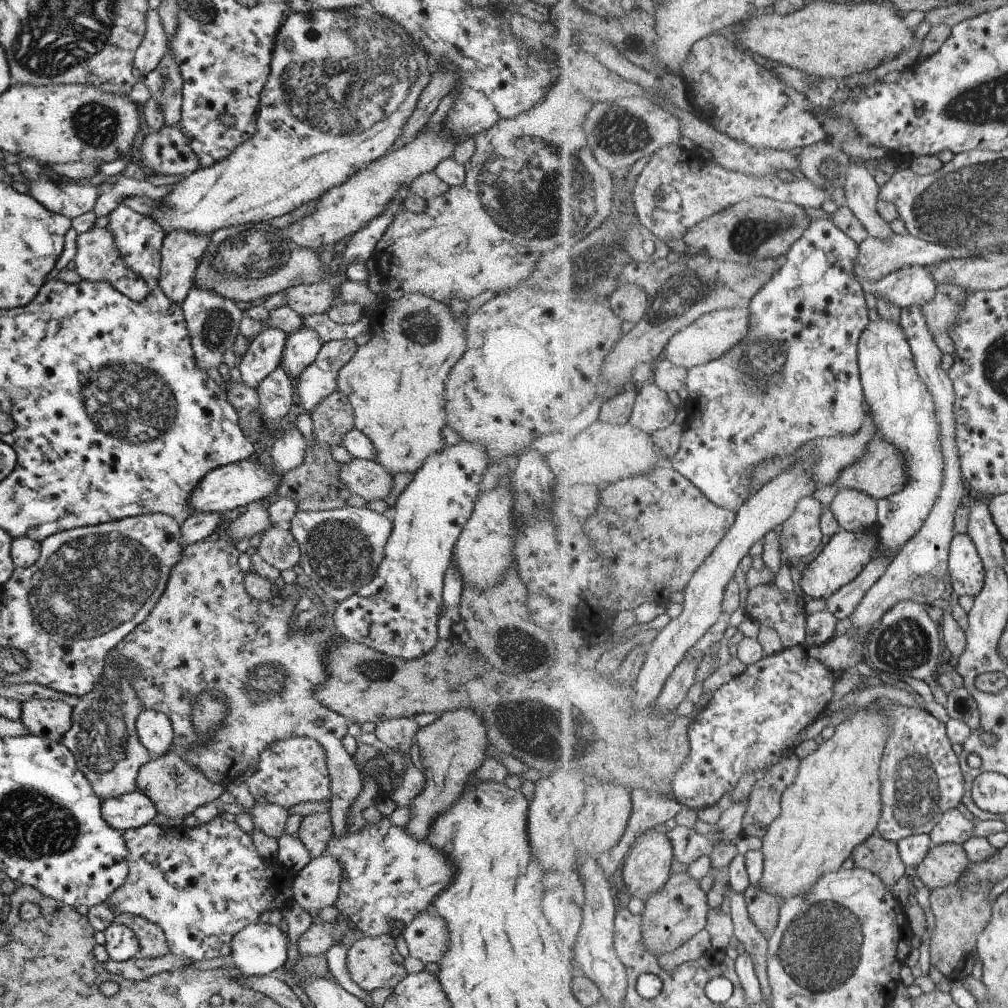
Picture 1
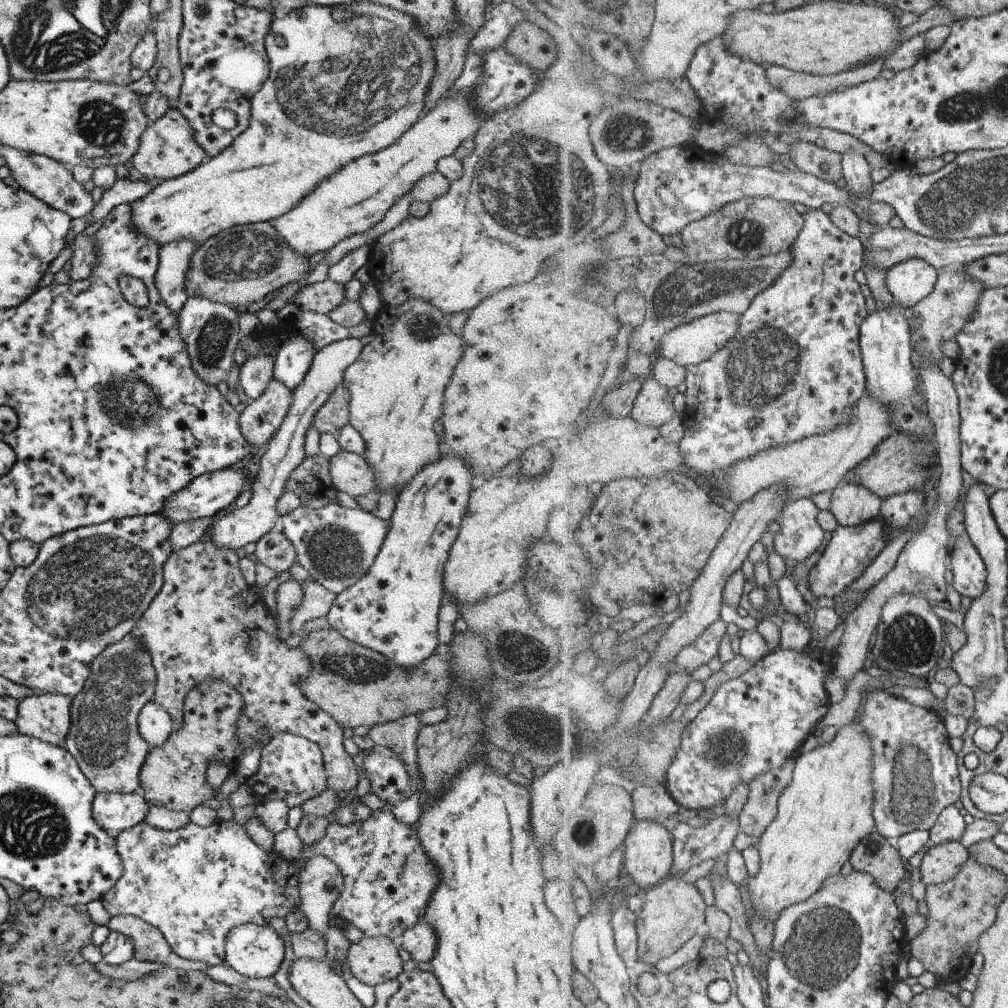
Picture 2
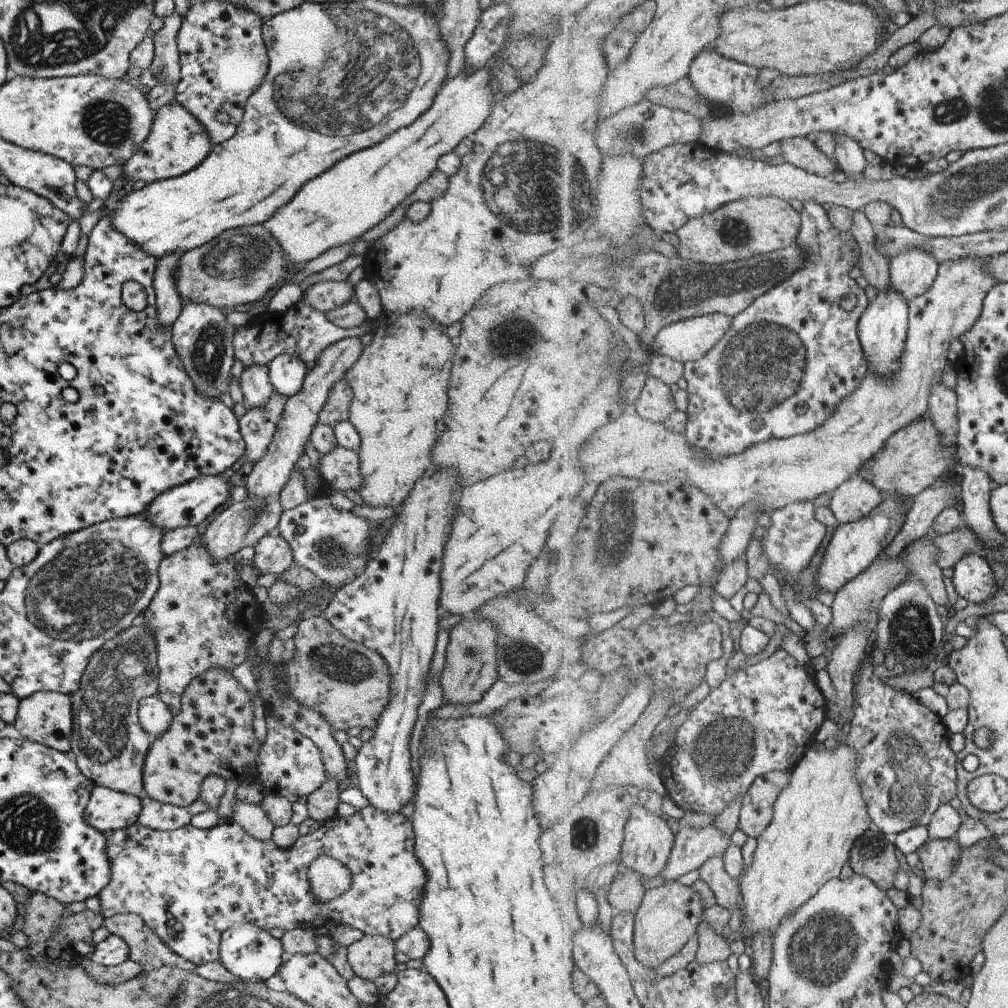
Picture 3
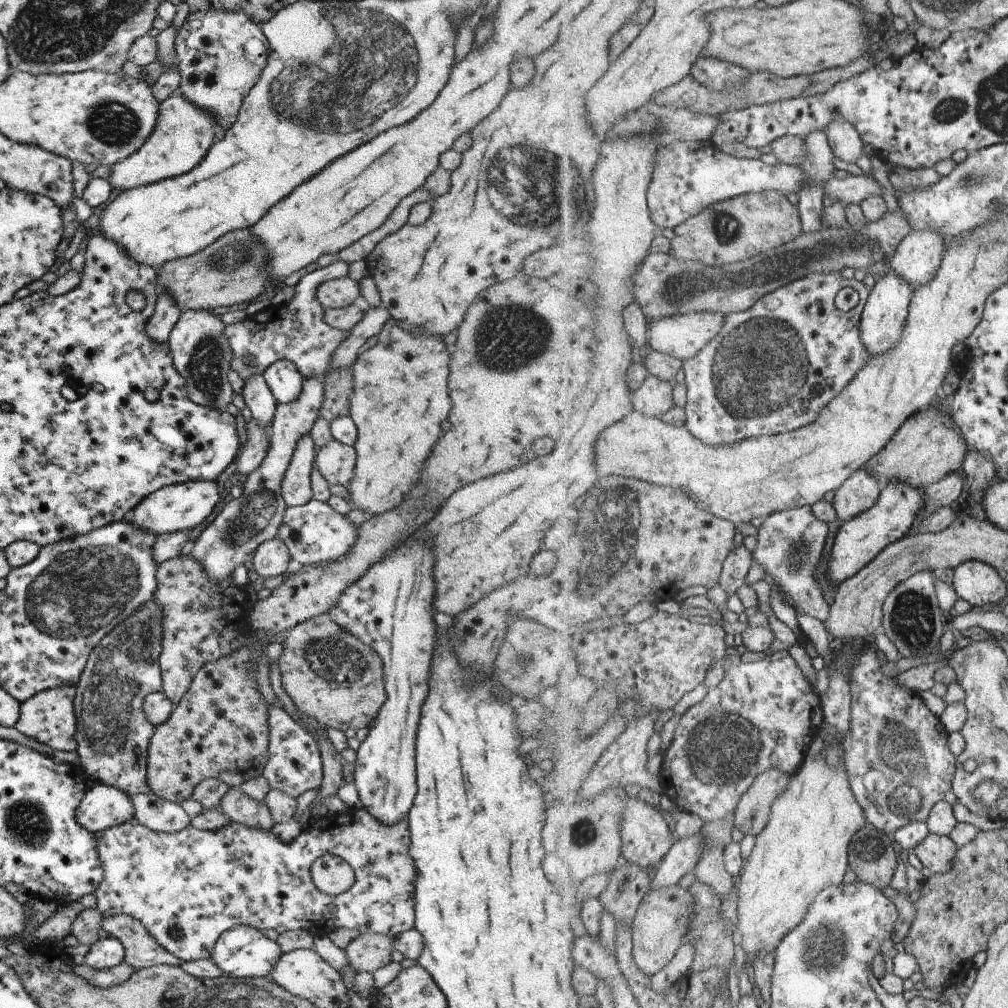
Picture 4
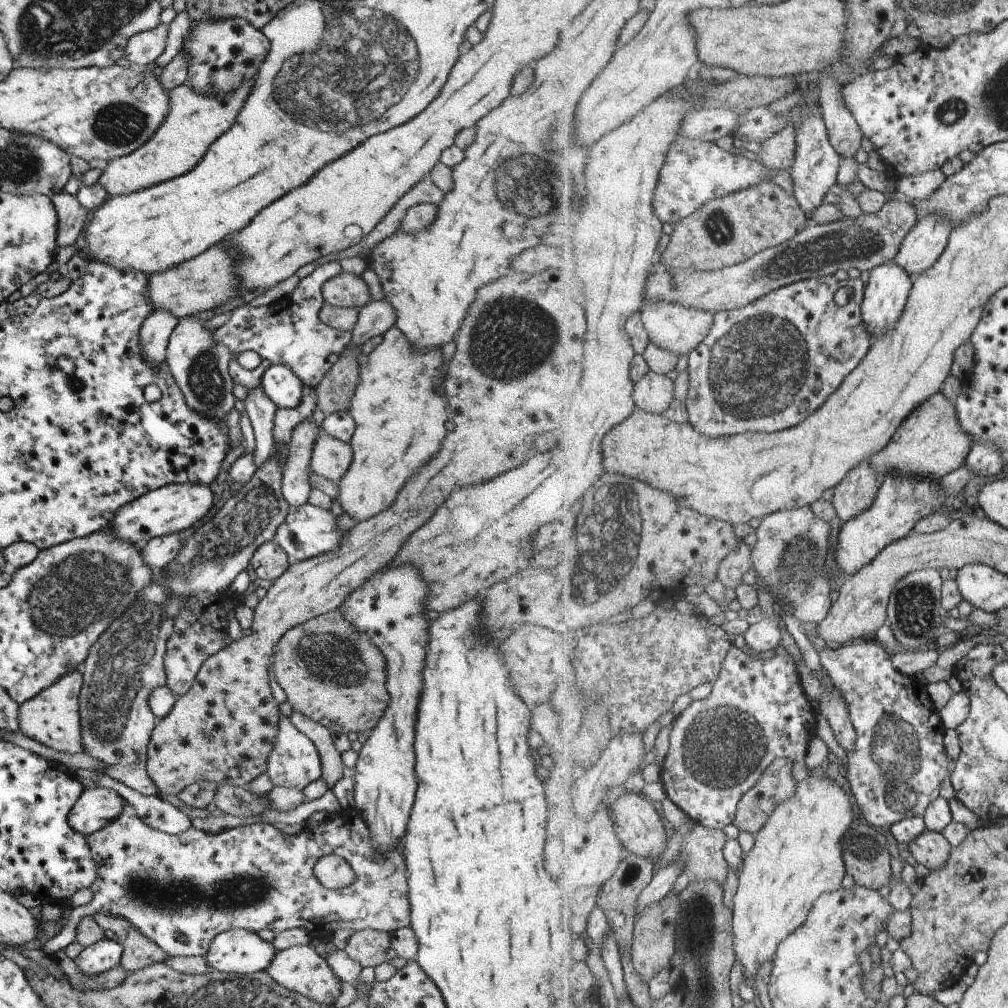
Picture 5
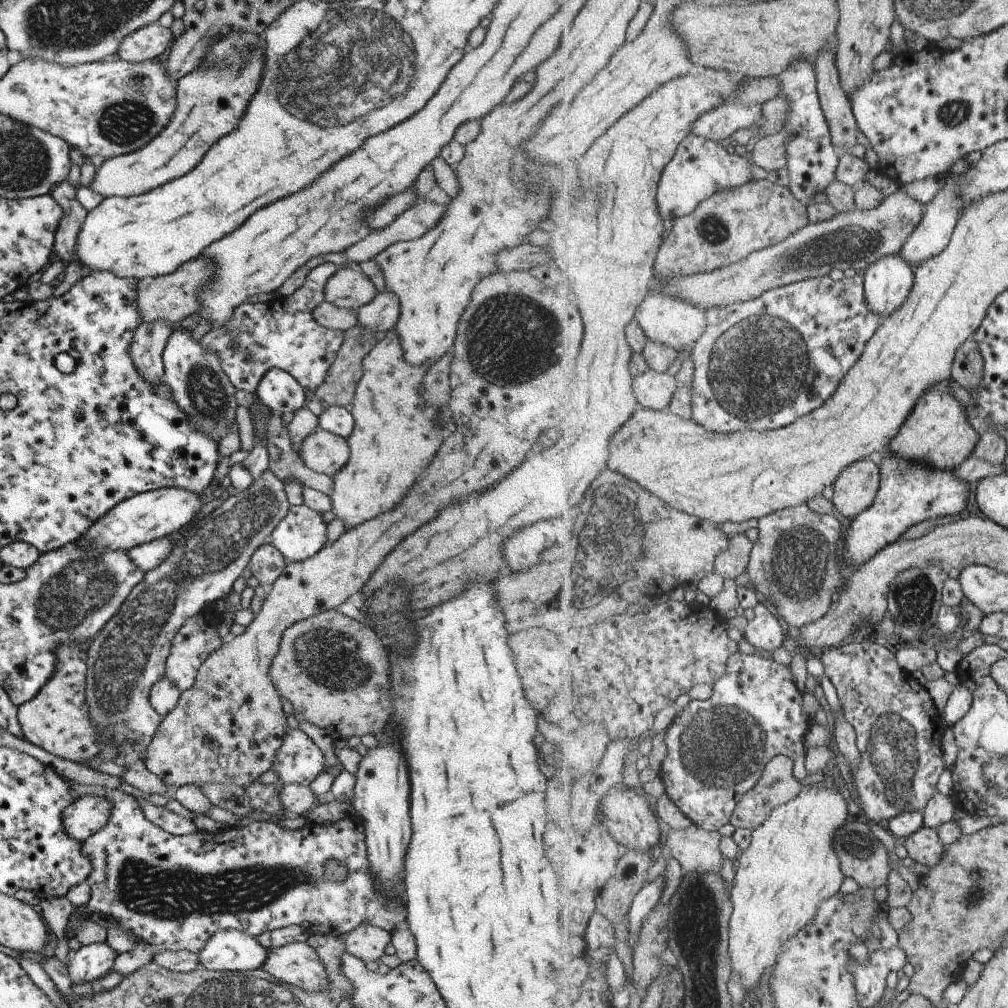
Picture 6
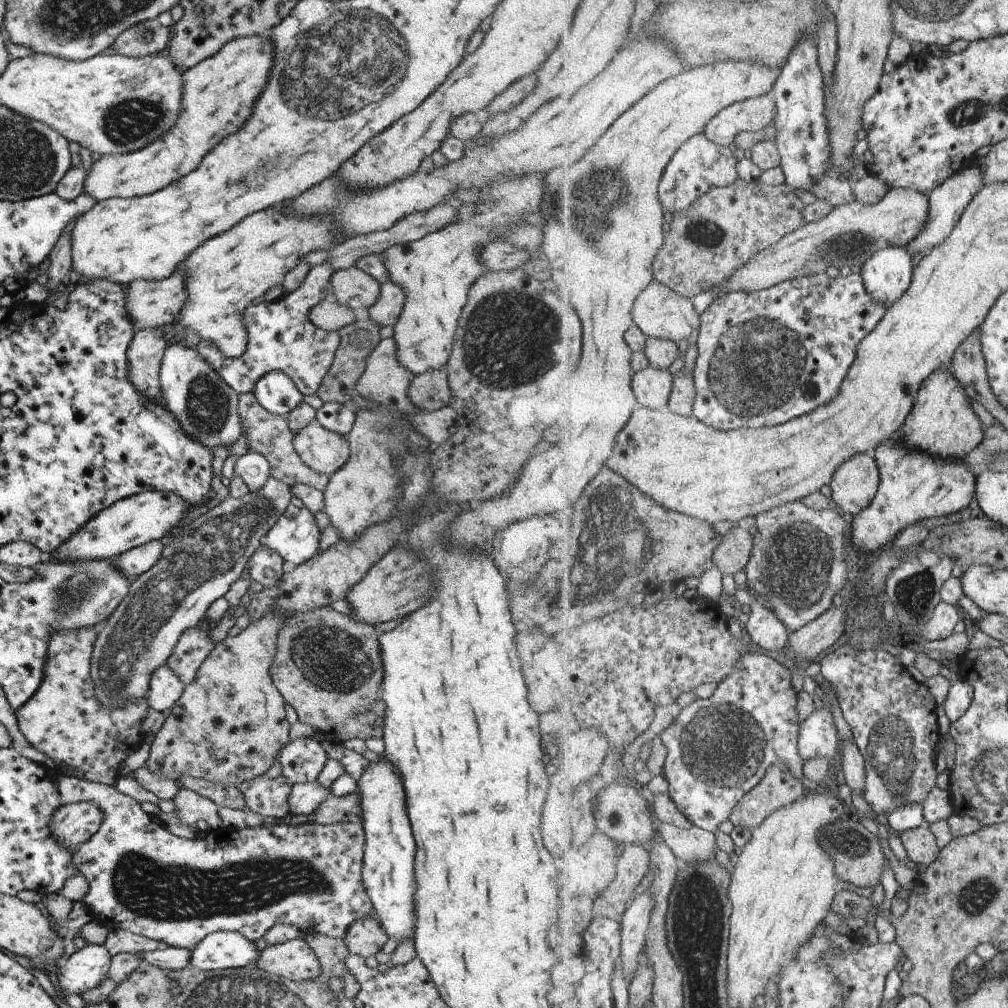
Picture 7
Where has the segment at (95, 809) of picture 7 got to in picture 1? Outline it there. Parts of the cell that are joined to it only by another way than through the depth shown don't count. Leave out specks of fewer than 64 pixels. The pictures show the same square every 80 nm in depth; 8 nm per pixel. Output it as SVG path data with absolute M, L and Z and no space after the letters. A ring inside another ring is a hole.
M136 789L122 796L100 800L99 814L109 828L123 832L152 823L156 811L149 798Z

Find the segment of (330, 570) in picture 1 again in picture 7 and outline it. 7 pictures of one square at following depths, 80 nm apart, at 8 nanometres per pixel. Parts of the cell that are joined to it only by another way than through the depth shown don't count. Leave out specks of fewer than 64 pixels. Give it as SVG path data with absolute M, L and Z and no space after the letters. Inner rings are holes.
M289 503L277 522L264 534L261 546L274 550L284 561L298 565L318 553L319 537L320 531L311 512L304 506L296 507Z

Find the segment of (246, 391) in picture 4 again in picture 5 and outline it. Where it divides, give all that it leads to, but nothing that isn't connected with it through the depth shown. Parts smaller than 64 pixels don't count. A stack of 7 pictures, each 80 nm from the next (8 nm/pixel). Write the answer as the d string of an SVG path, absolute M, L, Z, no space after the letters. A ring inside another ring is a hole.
M260 384L247 390L243 402L244 412L253 430L255 448L252 455L257 468L274 452L272 418L276 406L264 395Z

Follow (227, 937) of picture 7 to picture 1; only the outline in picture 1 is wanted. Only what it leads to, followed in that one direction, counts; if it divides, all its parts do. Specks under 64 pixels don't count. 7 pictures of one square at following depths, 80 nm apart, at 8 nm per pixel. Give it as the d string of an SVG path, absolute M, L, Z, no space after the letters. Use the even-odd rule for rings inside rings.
M249 924L231 938L229 956L233 969L243 977L261 977L283 967L287 937L277 926Z

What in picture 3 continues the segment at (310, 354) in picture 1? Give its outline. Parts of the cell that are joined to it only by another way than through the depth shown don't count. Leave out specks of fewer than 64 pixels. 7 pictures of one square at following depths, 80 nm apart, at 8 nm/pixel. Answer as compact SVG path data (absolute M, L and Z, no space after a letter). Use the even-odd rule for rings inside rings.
M285 353L273 358L267 368L272 390L285 395L286 398L301 388L303 377L309 369L299 357Z

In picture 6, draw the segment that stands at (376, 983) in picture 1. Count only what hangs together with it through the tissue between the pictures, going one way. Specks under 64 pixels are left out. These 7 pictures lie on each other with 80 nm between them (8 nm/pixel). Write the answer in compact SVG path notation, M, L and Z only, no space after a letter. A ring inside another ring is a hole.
M359 925L344 936L344 950L351 956L366 962L378 962L385 954L390 933L379 927Z

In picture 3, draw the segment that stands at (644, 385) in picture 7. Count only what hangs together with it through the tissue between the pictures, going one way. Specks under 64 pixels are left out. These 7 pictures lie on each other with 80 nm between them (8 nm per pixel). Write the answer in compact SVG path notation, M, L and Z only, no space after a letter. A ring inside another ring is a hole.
M649 376L634 410L644 419L665 422L676 411L673 388L661 379Z

